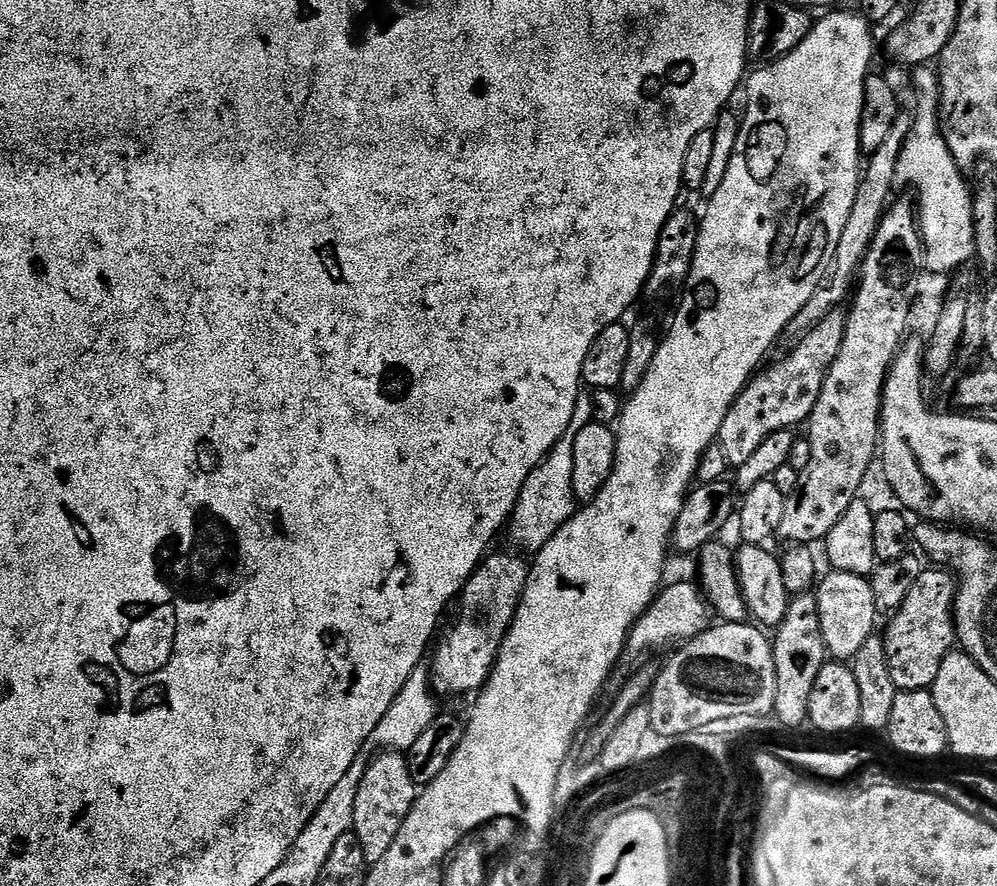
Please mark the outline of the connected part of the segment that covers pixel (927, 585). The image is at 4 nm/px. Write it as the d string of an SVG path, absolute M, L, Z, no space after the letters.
M939 566L925 567L918 582L914 582L914 590L910 590L900 608L891 613L889 620L892 621L889 622L888 629L882 632L882 639L886 646L886 662L890 666L890 678L894 678L899 691L931 689L934 678L938 678L942 662L948 653L953 651L957 643L956 621L952 615L952 608L956 605L956 581L951 572Z

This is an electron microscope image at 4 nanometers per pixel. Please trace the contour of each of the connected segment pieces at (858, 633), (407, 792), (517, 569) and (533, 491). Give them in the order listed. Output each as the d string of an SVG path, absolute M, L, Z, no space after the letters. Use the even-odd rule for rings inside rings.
M835 570L819 581L815 589L818 614L822 618L822 638L829 657L836 662L851 662L858 649L876 631L878 613L874 606L874 590L869 577ZM824 580L824 581L823 581Z
M380 750L376 757L365 763L364 773L358 790L354 794L354 818L352 831L356 833L358 842L362 842L362 854L366 854L366 862L371 866L384 857L386 850L394 846L394 838L398 830L402 830L402 822L412 809L412 803L418 795L418 785L410 778L408 758L400 750Z
M515 551L495 552L485 555L476 573L466 581L455 605L456 617L452 620L452 628L445 627L444 637L442 632L435 641L431 653L430 679L433 693L437 697L460 696L463 692L472 691L475 693L484 687L492 667L496 665L500 647L524 593L530 564L527 559L524 561L522 557L515 556L520 555Z
M581 390L578 394L578 402L574 402L574 418L570 418L568 435L563 436L558 443L552 447L550 454L535 468L526 478L522 486L522 494L518 494L518 502L512 511L510 529L512 528L512 540L517 544L515 547L532 548L538 550L554 538L572 513L577 511L578 501L574 494L574 468L572 467L572 437L582 430L582 426L592 423L592 393Z

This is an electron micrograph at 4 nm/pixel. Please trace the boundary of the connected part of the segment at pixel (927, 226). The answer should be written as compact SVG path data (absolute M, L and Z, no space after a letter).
M920 66L912 76L912 88L916 91L916 112L912 116L912 129L902 146L902 154L898 158L895 183L909 184L916 188L918 205L918 223L920 240L924 244L924 266L932 272L952 272L963 266L967 260L975 257L974 214L972 213L973 189L964 181L965 173L954 162L950 154L950 146L946 146L946 138L940 129L940 78L931 67Z

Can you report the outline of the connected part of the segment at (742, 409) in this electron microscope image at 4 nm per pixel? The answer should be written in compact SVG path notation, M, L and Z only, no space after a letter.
M840 310L826 314L822 322L789 347L792 349L785 360L776 360L772 365L769 363L761 367L738 393L722 422L718 437L722 454L733 469L748 461L750 454L754 454L754 450L758 450L770 434L787 428L795 429L796 424L803 425L807 421L814 410L814 402L818 402L818 394L822 394L822 382L826 382L826 374L830 366L834 366L834 358L838 358L842 334L846 332L844 317L845 313Z

